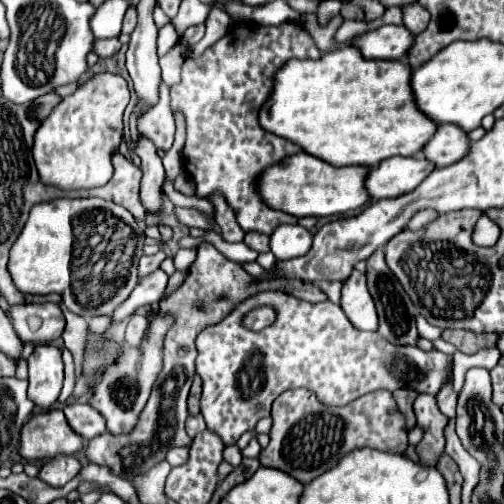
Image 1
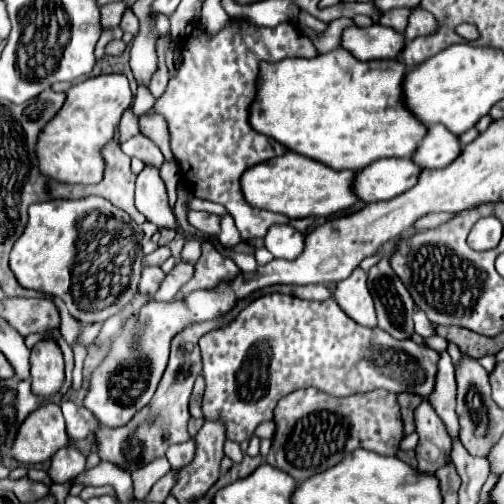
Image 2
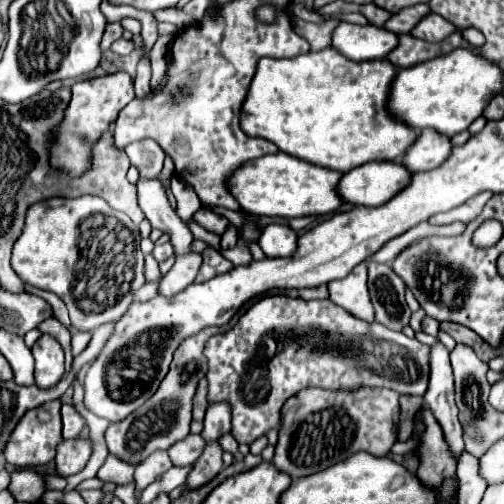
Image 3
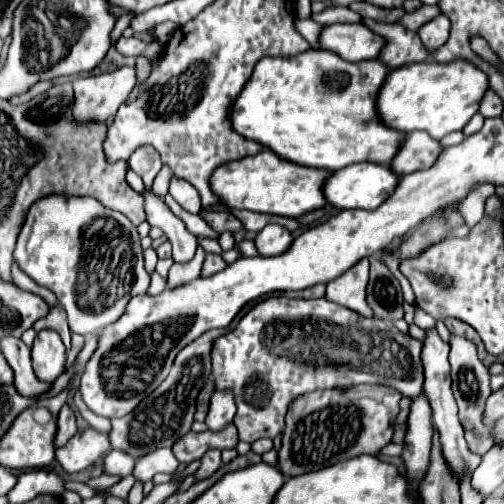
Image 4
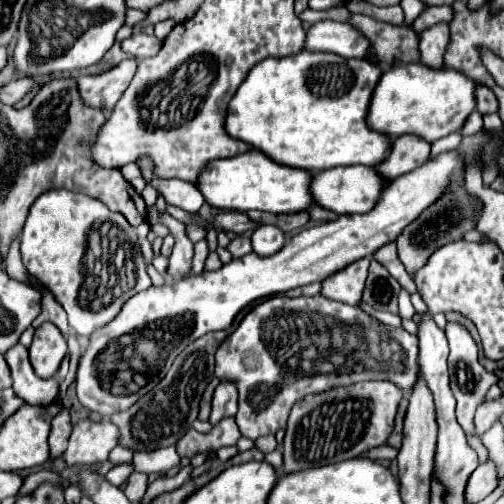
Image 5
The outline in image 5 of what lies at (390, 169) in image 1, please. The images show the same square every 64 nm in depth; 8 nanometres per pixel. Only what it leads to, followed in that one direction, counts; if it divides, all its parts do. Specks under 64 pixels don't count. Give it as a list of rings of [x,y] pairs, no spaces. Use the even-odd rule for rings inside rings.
[[[344,166],[328,168],[328,172],[316,172],[310,180],[310,194],[314,204],[332,210],[336,214],[356,214],[368,212],[378,202],[384,186],[384,178],[370,166]]]

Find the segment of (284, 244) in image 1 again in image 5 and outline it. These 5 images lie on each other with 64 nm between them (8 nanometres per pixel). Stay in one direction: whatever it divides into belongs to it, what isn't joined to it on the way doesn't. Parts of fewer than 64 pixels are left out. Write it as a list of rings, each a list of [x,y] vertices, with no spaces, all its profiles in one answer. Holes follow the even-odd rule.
[[[260,226],[252,232],[252,252],[260,256],[270,256],[284,246],[284,232],[276,226]]]

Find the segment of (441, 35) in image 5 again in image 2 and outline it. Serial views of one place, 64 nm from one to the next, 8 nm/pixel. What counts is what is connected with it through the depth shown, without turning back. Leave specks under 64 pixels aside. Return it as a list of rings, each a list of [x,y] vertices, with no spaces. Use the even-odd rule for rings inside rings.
[[[418,6],[416,12],[410,16],[406,36],[426,36],[432,32],[436,32],[436,18]]]

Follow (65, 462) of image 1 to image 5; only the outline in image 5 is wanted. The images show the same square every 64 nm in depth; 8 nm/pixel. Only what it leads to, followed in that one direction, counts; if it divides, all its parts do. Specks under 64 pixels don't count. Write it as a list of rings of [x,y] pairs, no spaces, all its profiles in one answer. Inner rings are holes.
[[[84,418],[74,424],[68,450],[62,458],[72,466],[92,466],[98,462],[106,462],[112,448],[118,446],[118,438],[120,430],[108,418],[100,422]]]

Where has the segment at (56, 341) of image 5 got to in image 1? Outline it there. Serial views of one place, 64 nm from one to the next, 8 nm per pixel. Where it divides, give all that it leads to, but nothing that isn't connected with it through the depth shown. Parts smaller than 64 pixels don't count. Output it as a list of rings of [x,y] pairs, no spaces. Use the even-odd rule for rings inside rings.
[[[40,344],[34,348],[32,356],[28,358],[28,398],[42,410],[50,408],[62,390],[64,380],[64,364],[60,356],[60,348]]]

